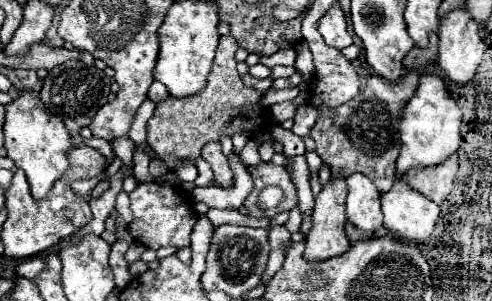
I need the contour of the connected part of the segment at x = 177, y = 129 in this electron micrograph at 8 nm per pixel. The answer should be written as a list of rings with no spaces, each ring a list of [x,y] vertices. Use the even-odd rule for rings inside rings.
[[[222,36],[214,66],[208,74],[204,90],[200,94],[192,94],[190,98],[164,98],[156,104],[154,116],[148,120],[148,144],[152,150],[168,164],[168,168],[176,168],[178,158],[194,160],[200,156],[200,148],[206,142],[220,140],[224,134],[232,136],[238,132],[244,132],[252,136],[258,128],[268,128],[268,110],[260,104],[262,94],[256,90],[248,90],[236,72],[236,60],[234,54],[238,50],[238,44],[232,36]]]

